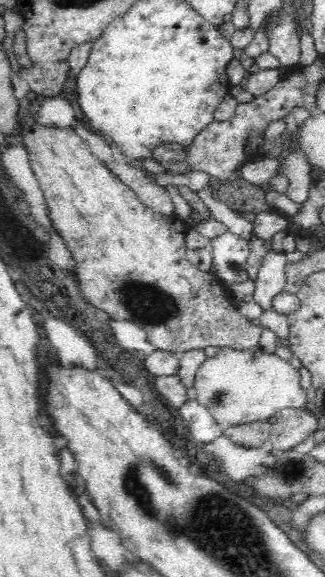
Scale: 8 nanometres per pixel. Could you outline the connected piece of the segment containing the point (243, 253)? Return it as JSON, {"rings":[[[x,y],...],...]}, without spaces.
{"rings":[[[224,233],[214,237],[209,247],[212,248],[212,259],[215,274],[225,285],[250,281],[246,272],[249,256],[249,241],[234,233]]]}

